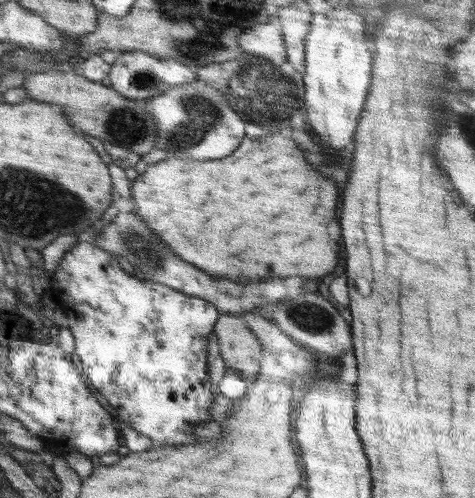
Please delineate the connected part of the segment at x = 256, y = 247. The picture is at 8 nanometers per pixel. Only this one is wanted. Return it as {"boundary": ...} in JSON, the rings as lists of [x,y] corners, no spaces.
{"boundary":[[[272,134],[272,136],[264,136],[264,142],[262,142],[262,136],[260,138],[244,138],[242,143],[230,156],[222,158],[222,160],[161,160],[156,163],[152,163],[146,171],[139,175],[134,182],[131,182],[131,198],[135,205],[132,212],[135,212],[137,216],[140,216],[144,221],[150,222],[148,227],[162,236],[166,240],[166,244],[170,244],[170,248],[182,256],[184,260],[196,264],[198,268],[206,270],[208,274],[214,274],[214,276],[224,276],[224,278],[232,278],[232,280],[238,280],[238,278],[248,278],[244,282],[262,281],[262,279],[268,279],[272,276],[284,277],[284,279],[291,276],[301,276],[304,280],[313,278],[329,278],[330,273],[334,271],[334,267],[340,258],[340,246],[338,242],[330,238],[328,233],[328,224],[336,218],[336,204],[338,204],[338,186],[334,180],[328,180],[324,174],[320,174],[312,164],[306,162],[304,154],[300,152],[300,148],[296,146],[296,142],[282,142],[278,144],[278,134]]]}

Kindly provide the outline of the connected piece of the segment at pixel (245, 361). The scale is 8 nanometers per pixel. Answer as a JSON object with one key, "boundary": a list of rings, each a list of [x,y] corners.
{"boundary":[[[221,312],[213,331],[226,366],[242,376],[254,377],[260,370],[262,352],[262,344],[256,334],[238,316]]]}

